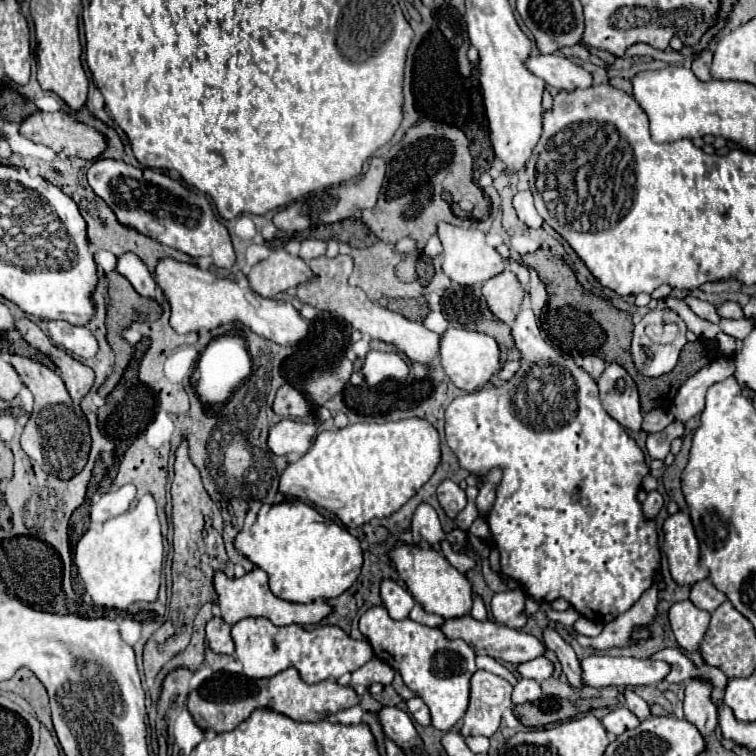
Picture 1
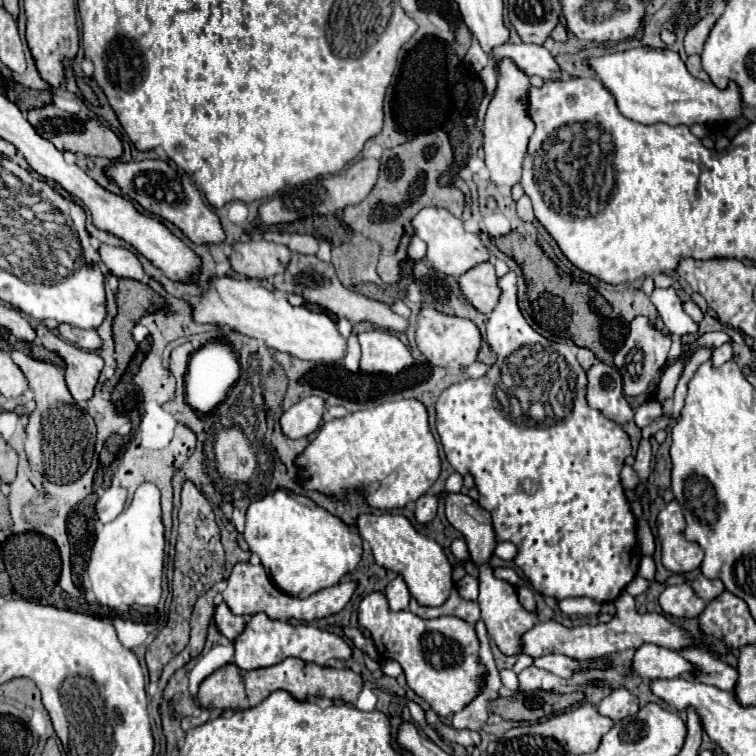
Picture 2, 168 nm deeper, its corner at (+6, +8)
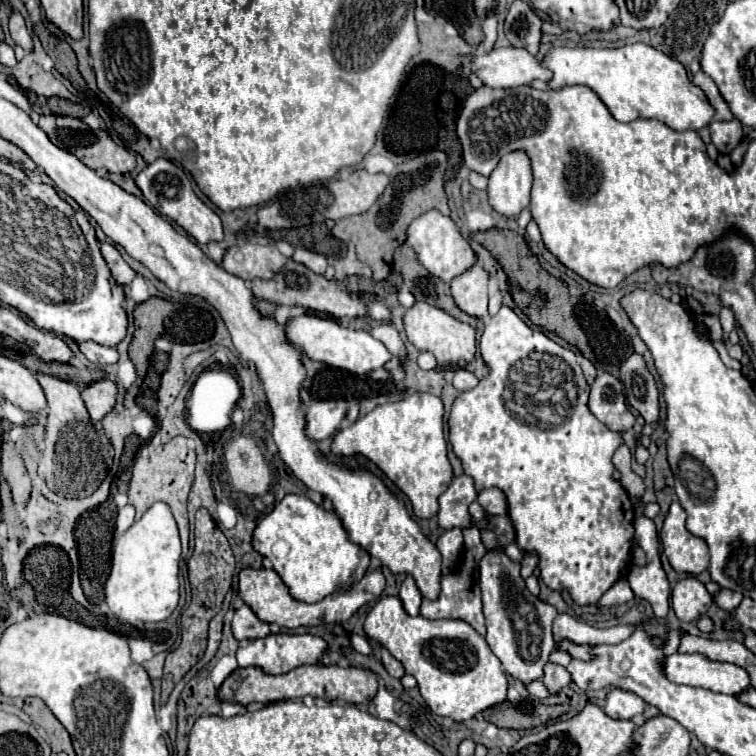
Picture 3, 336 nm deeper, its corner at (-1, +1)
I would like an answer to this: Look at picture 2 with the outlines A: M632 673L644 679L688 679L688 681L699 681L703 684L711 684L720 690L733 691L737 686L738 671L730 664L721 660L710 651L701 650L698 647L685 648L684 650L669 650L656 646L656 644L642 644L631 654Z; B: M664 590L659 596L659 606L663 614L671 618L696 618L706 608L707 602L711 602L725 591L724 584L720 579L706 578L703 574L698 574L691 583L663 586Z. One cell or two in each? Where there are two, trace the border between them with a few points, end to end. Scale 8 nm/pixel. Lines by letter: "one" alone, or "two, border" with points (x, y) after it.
A: two, border (679, 650), (697, 670), (695, 674), (684, 672), (681, 676)
B: two, border (691, 583), (691, 587), (706, 603)

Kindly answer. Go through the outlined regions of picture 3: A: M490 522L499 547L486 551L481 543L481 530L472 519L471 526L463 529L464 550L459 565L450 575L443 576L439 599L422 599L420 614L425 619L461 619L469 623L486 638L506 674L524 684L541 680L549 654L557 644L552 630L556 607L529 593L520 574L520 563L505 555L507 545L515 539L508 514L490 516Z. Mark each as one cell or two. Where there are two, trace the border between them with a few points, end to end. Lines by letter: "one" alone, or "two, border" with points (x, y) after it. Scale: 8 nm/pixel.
A: two, border (486, 551), (478, 560), (478, 584), (481, 594), (481, 610), (485, 620), (486, 637)

